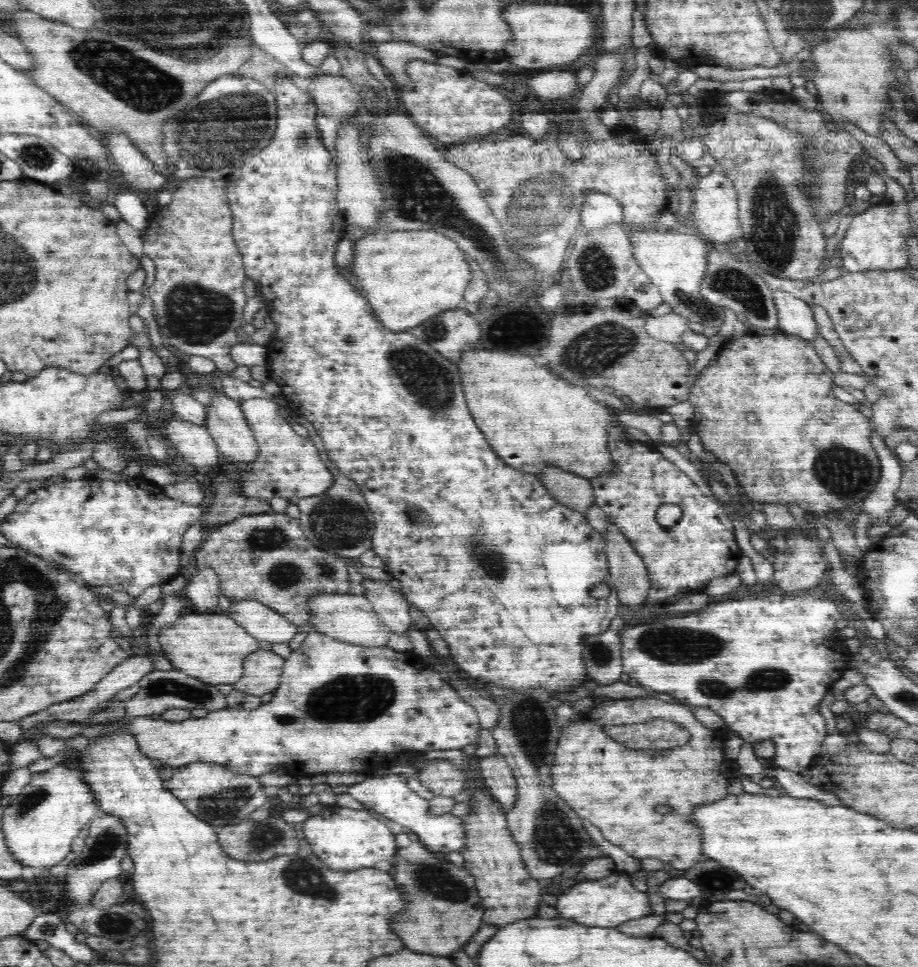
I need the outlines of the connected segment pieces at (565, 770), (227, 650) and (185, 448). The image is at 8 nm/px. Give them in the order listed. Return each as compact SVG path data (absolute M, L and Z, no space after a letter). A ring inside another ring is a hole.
M626 698L626 700L608 700L604 704L596 704L588 714L574 726L566 726L561 732L558 742L556 762L553 763L552 779L554 791L565 800L580 818L586 818L594 826L600 828L606 840L616 844L636 859L658 858L670 863L674 869L686 870L702 860L702 842L698 842L698 830L686 822L686 814L698 806L698 802L714 802L714 798L722 798L728 794L728 782L733 776L722 772L724 754L722 754L722 734L702 726L694 717L691 707L682 704L668 704L654 698ZM654 718L672 720L684 726L690 733L687 744L672 749L658 756L649 756L644 750L630 750L620 742L616 742L604 732L604 726L625 726L630 724L654 721ZM658 806L672 806L674 814L660 814Z
M190 609L181 615L182 618L178 622L174 622L174 626L164 626L168 630L158 630L158 642L162 645L162 652L171 664L174 664L178 670L189 674L190 676L202 679L202 682L212 684L233 684L238 678L242 678L243 662L248 654L259 649L258 640L246 632L246 629L236 623L228 614L198 613Z
M178 419L168 420L166 434L188 464L196 464L199 470L207 470L218 465L220 455L214 439L205 426L198 426L190 421Z

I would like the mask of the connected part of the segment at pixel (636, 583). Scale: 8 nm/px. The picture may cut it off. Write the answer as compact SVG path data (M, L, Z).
M609 520L605 553L619 603L626 608L641 608L650 590L645 562L631 542Z

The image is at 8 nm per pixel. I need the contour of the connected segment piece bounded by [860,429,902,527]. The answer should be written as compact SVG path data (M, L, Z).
M875 430L870 432L872 446L880 459L880 478L872 494L860 505L860 513L869 514L870 518L887 521L891 526L900 526L901 517L892 518L892 509L898 505L895 492L901 483L902 469L898 457L889 449L885 439Z

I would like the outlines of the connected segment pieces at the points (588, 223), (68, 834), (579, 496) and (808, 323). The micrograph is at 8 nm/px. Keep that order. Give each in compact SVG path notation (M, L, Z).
M586 192L583 200L584 206L580 210L581 230L602 230L622 222L623 206L613 196Z
M56 765L49 770L34 773L30 783L22 790L16 799L3 810L2 834L6 839L6 848L15 861L32 868L51 868L62 863L71 853L72 842L80 830L86 824L90 824L96 816L99 816L98 806L94 802L94 796L90 794L90 786L82 780L82 773L78 767Z
M552 466L544 467L537 476L550 495L558 498L558 502L564 506L572 507L585 514L586 510L595 504L594 491L587 478L570 474L570 471L564 472L561 468L552 468Z
M774 291L773 299L778 310L781 332L808 341L819 335L812 308L807 302L783 291Z

